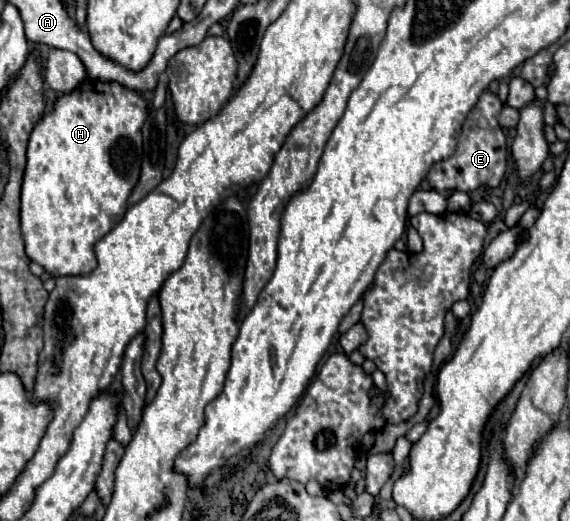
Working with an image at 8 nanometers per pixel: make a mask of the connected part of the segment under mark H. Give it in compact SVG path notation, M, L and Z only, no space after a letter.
M84 81L78 89L72 93L60 97L54 105L54 109L42 117L42 121L34 127L30 141L28 141L28 163L26 163L26 173L24 173L24 185L22 185L22 237L26 243L26 255L30 261L38 263L44 267L46 273L52 277L68 277L68 275L88 275L96 269L96 255L94 247L96 243L124 217L128 209L128 197L132 189L138 183L140 177L140 159L142 159L142 125L146 119L146 101L130 89L124 89L118 83L102 83L102 81Z

